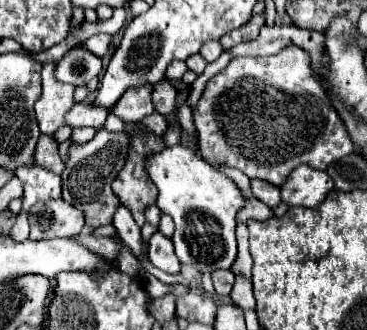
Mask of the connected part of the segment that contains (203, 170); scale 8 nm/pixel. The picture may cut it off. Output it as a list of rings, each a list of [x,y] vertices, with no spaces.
[[[182,145],[166,147],[148,157],[146,171],[160,193],[156,205],[176,223],[172,243],[180,263],[192,265],[200,273],[230,269],[236,259],[236,213],[244,207],[244,197],[236,183]]]

